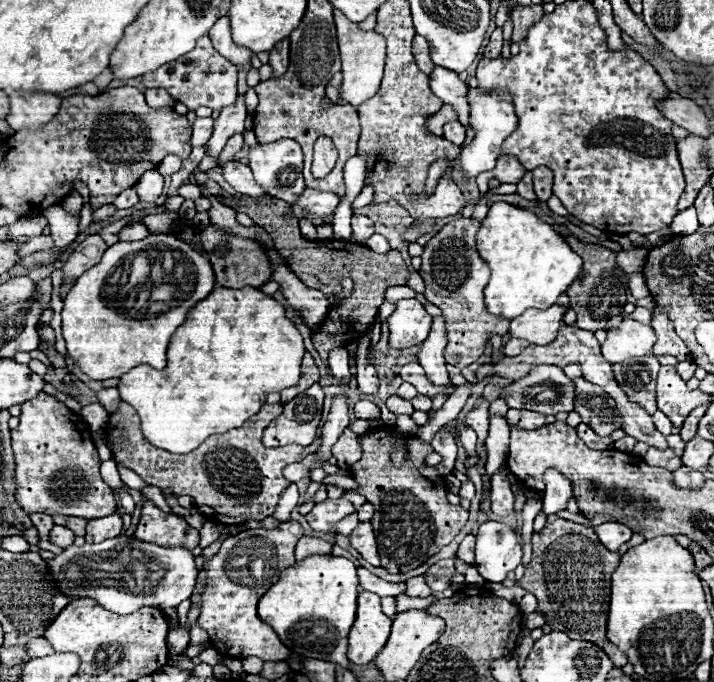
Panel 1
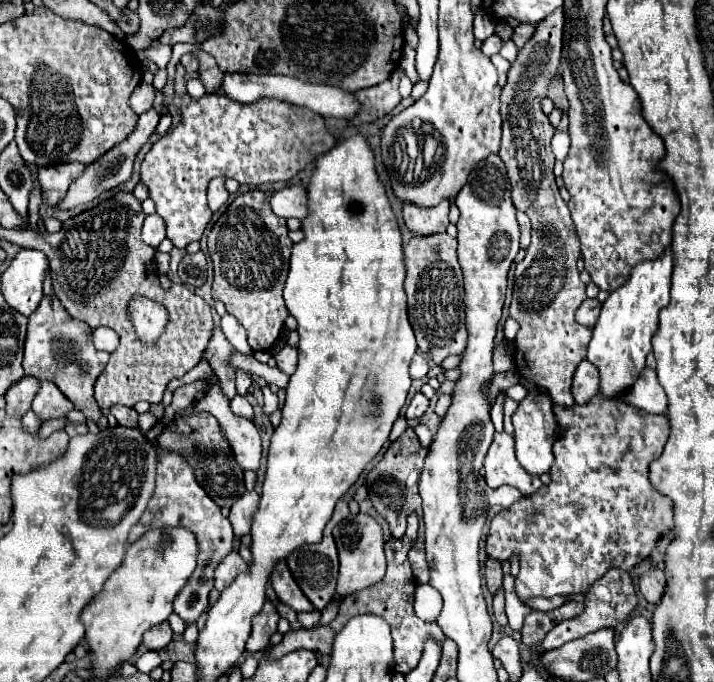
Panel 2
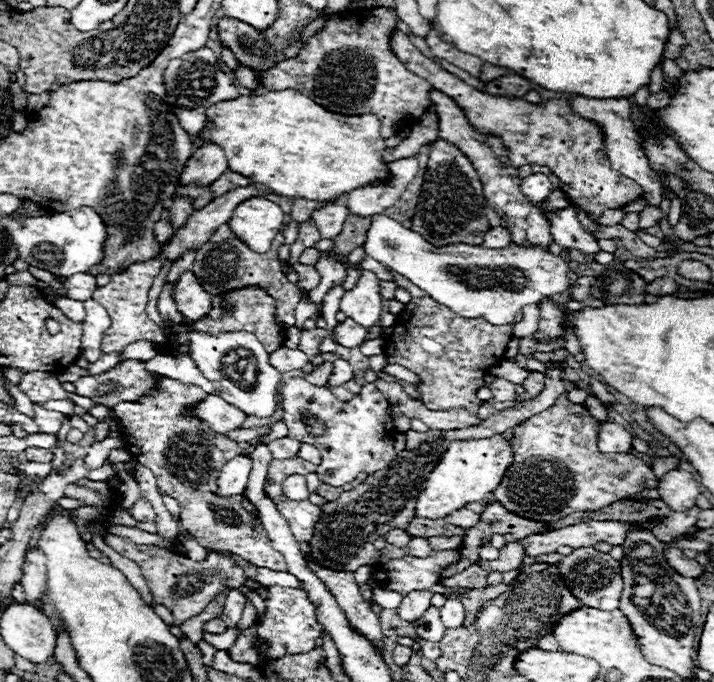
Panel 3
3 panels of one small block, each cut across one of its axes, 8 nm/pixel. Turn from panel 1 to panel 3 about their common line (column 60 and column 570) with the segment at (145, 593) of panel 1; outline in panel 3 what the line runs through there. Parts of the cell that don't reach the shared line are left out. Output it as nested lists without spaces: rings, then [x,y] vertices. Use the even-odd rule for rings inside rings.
[[[576,548],[568,556],[558,562],[560,578],[568,586],[568,590],[588,608],[600,610],[616,610],[622,594],[622,578],[620,578],[620,562],[610,554],[598,552],[594,548]]]

